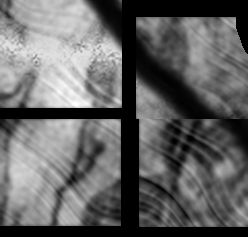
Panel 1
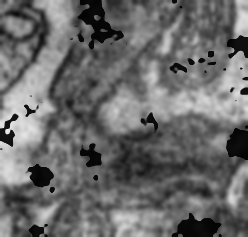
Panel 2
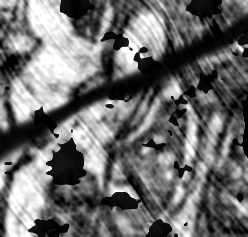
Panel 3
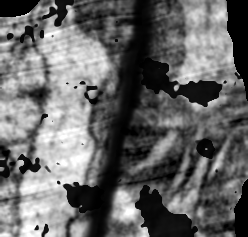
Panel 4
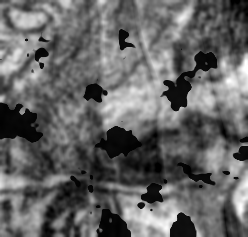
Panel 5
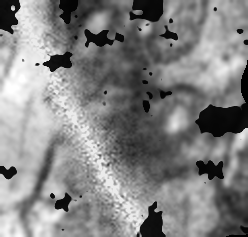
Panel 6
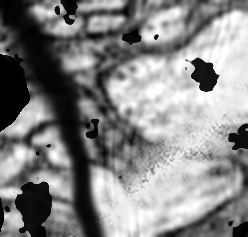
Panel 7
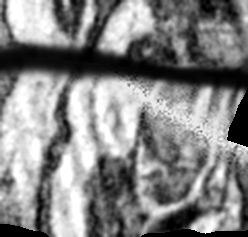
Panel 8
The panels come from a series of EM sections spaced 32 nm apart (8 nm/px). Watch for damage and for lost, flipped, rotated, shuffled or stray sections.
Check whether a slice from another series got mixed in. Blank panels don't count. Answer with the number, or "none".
7

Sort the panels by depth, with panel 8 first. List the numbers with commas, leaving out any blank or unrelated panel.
8, 3, 1, 4, 6, 2, 5

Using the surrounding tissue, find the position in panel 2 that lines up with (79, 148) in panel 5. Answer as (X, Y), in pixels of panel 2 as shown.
(70, 151)

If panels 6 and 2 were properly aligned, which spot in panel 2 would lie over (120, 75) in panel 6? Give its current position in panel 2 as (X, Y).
(132, 88)

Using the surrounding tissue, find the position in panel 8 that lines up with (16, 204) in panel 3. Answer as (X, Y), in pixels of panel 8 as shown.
(58, 200)

